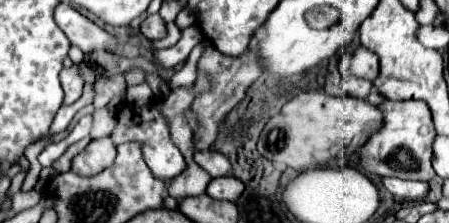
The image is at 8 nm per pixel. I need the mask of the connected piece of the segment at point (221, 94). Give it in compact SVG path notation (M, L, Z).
M207 47L201 59L197 61L197 73L207 75L211 81L211 89L205 93L199 93L191 105L191 111L195 113L197 121L201 121L201 129L193 131L193 147L195 151L203 151L203 149L209 149L211 143L215 141L221 119L245 97L247 87L263 73L263 69L261 65L257 65L257 49L249 49L239 57L227 57L223 53L217 53L217 49Z

